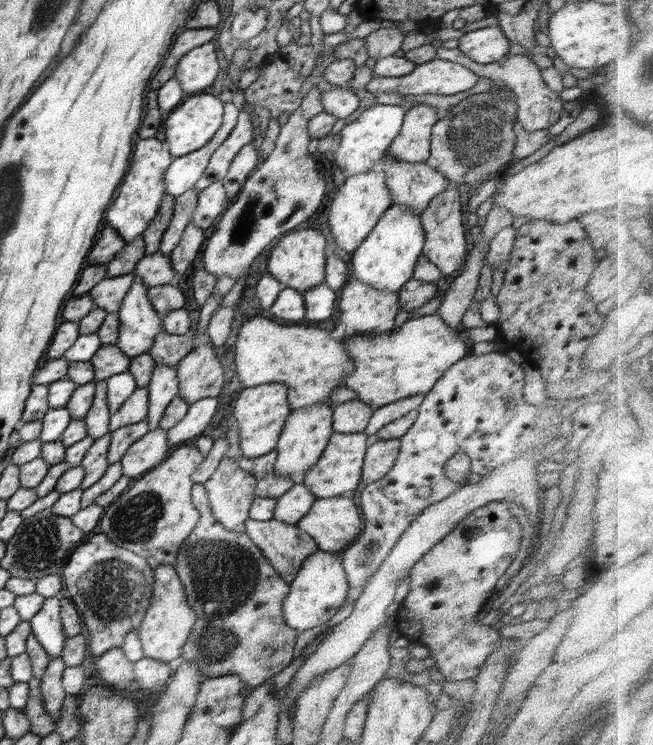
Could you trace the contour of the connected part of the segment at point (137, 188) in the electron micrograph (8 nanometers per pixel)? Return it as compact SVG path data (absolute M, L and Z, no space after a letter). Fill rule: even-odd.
M138 138L134 142L134 152L130 158L129 170L124 175L118 188L118 196L104 214L107 224L125 240L126 243L140 236L150 226L158 214L162 198L165 196L165 171L171 166L174 158L170 155L167 143L158 138Z

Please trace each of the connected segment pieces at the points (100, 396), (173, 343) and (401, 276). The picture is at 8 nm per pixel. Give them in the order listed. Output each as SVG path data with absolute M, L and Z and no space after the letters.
M95 380L95 395L90 411L83 418L87 433L95 441L109 430L110 408L107 402L107 384L104 380Z
M160 332L147 352L157 365L174 367L194 348L192 335Z
M392 205L382 213L378 222L374 225L372 232L368 234L366 240L359 244L359 247L352 253L352 276L359 278L362 282L373 286L381 291L398 293L402 286L414 279L414 272L419 256L423 254L425 245L425 232L421 223L421 218L408 208Z

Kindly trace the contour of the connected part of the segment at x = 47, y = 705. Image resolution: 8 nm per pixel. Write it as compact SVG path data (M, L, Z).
M61 656L52 657L44 676L42 676L40 690L42 693L42 702L46 712L54 721L61 715L64 697L67 692L64 690L62 676L66 669Z

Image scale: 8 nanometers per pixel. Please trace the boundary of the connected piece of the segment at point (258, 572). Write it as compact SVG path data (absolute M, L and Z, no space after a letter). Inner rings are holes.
M194 483L191 499L198 509L200 518L194 530L178 549L174 567L184 585L186 600L194 610L197 622L184 644L180 659L196 663L204 677L235 675L250 688L255 689L266 680L274 678L293 662L292 652L300 632L288 626L282 617L282 605L290 585L245 532L228 530L218 522L213 515L203 483Z

